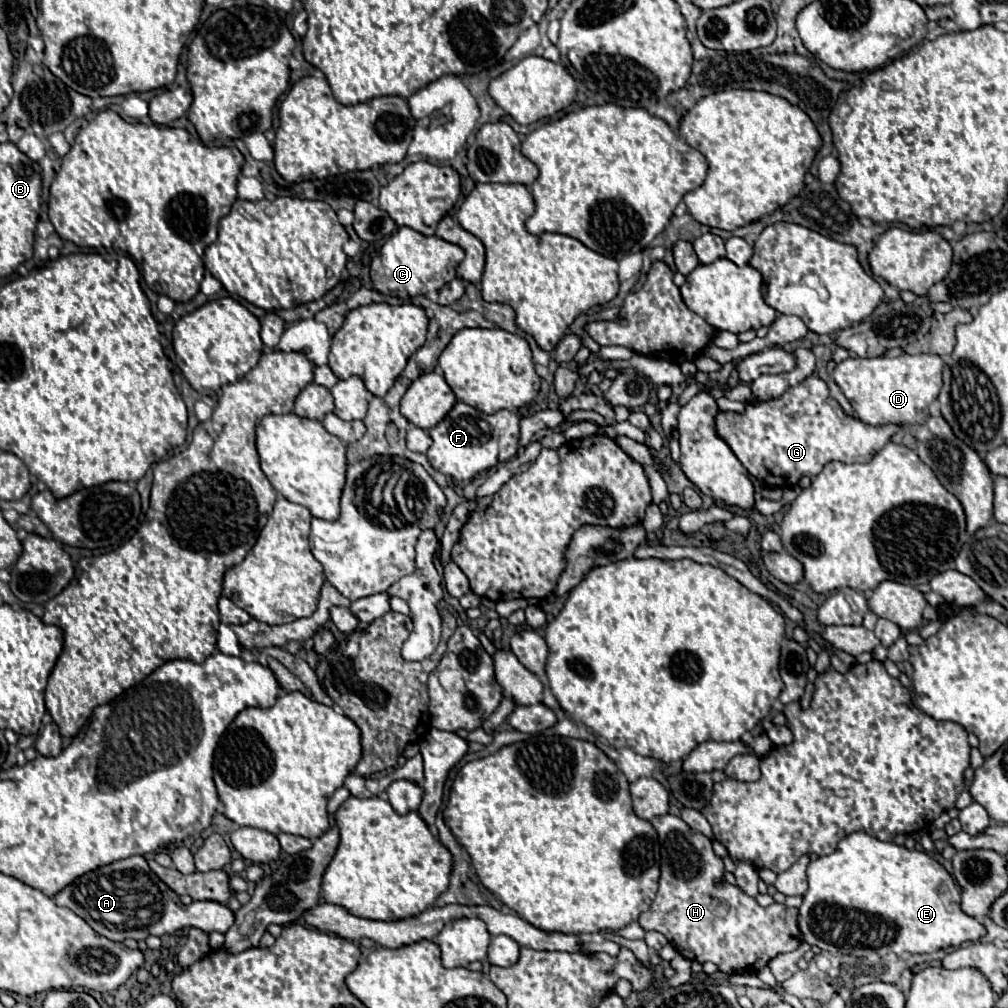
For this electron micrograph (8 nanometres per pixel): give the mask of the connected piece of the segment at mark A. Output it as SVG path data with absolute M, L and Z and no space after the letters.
M140 855L120 859L84 873L62 891L58 891L54 901L60 907L72 909L96 933L112 941L124 941L128 937L140 941L148 935L162 937L166 933L172 935L184 927L198 927L206 933L226 933L236 919L236 913L218 901L192 901L188 907L182 905L178 895L152 873L146 859Z

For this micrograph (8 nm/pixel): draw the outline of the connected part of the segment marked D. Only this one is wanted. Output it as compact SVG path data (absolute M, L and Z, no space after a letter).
M900 355L900 357L850 357L836 365L836 383L850 401L858 419L868 425L918 425L928 417L928 405L942 387L944 361L938 355Z

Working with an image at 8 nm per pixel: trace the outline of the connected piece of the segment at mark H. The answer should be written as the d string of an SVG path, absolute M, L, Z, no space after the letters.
M660 815L650 821L654 829L658 831L660 837L660 887L656 893L656 899L652 901L650 909L644 911L638 919L642 929L646 931L660 931L672 947L684 955L690 961L712 961L722 973L728 975L744 975L744 973L758 973L768 961L780 953L794 951L800 945L800 929L798 929L798 909L786 907L784 903L772 903L770 907L760 907L752 897L748 897L742 889L736 885L722 885L718 887L716 883L724 875L724 863L720 857L714 855L712 851L712 841L690 829L680 817L676 815Z

